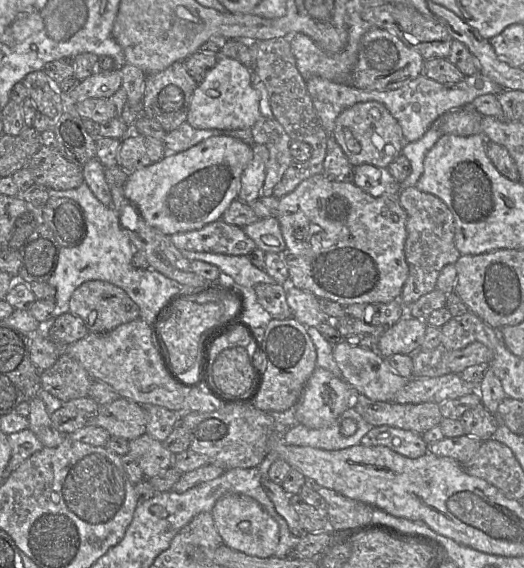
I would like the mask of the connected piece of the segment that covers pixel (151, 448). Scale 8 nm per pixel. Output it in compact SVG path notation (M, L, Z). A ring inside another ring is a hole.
M147 433L129 441L128 454L139 465L145 478L151 478L170 468L174 455L161 441Z

